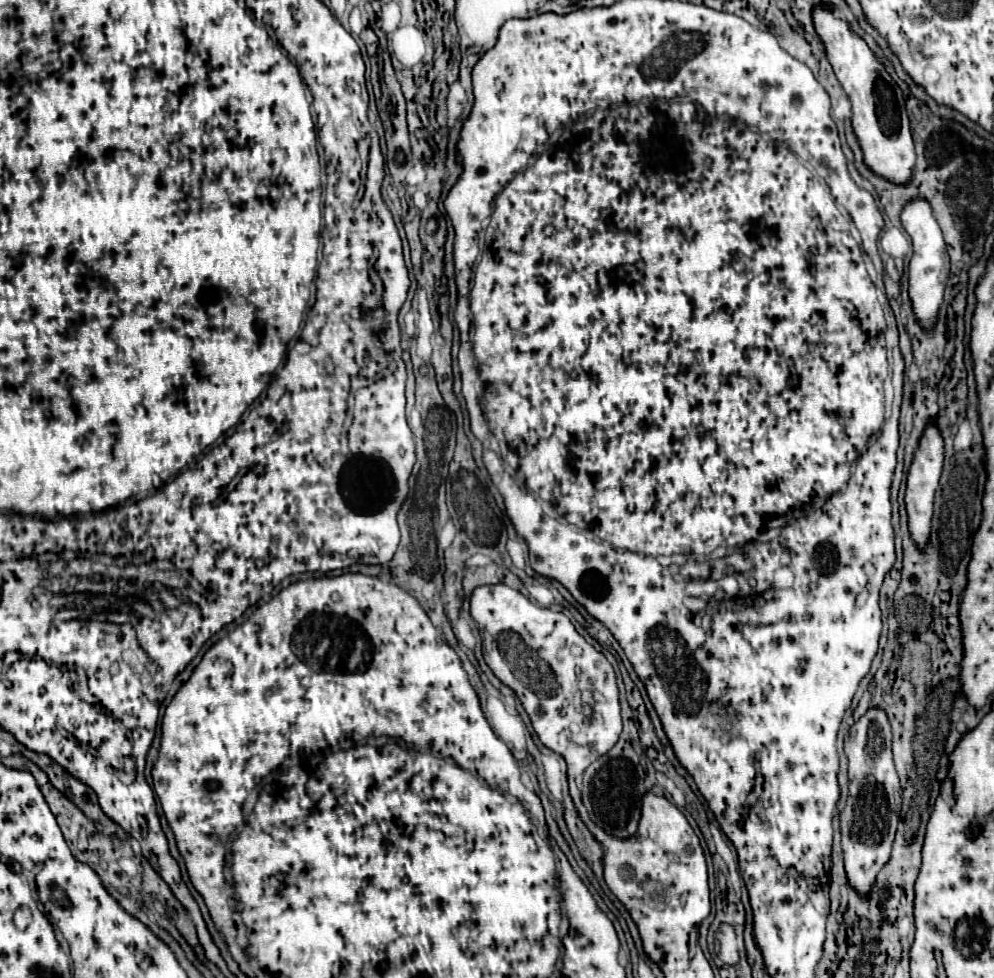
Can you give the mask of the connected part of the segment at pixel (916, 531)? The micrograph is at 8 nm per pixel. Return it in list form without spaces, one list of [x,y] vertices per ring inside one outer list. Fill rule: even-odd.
[[[930,423],[922,437],[920,437],[920,447],[914,455],[914,461],[908,471],[908,487],[906,487],[906,511],[908,511],[908,525],[912,539],[920,545],[926,547],[926,539],[930,535],[930,519],[932,519],[932,501],[934,501],[934,491],[938,487],[940,475],[942,475],[942,463],[944,463],[944,437],[938,429],[936,423]]]

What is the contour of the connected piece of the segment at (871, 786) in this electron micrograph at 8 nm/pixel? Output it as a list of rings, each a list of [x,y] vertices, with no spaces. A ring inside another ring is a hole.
[[[870,707],[844,737],[844,751],[848,757],[850,791],[848,803],[840,813],[840,833],[844,849],[846,875],[856,891],[868,895],[878,871],[890,859],[890,847],[894,841],[902,789],[898,773],[892,761],[892,727],[882,707]]]

